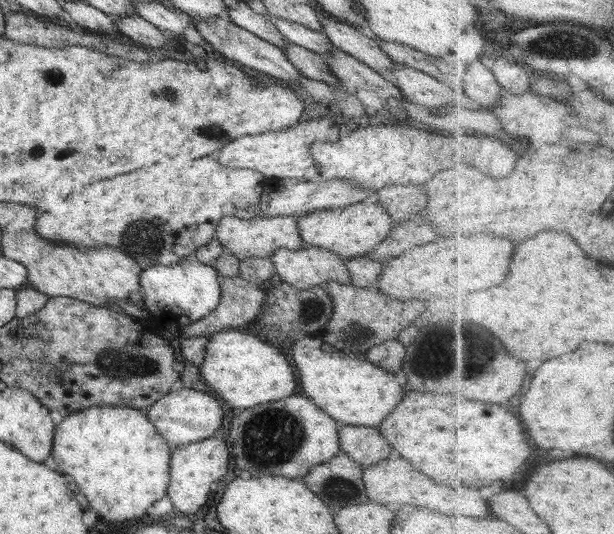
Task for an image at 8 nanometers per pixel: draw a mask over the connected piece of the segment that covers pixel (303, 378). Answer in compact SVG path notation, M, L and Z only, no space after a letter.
M306 336L293 343L287 349L291 363L296 368L296 374L300 373L300 389L304 397L310 398L320 410L328 413L340 425L364 426L376 428L386 415L394 411L394 407L405 397L406 391L402 387L404 383L398 381L394 372L388 372L386 368L376 366L366 360L364 353L350 353L331 351L322 345L320 336Z

